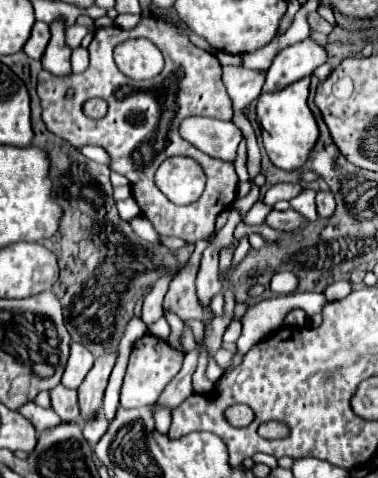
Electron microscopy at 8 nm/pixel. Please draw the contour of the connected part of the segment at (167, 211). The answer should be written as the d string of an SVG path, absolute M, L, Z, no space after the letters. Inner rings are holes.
M143 17L133 29L125 31L119 27L103 27L95 31L95 37L89 45L91 63L87 71L71 77L53 77L51 73L41 71L37 81L37 95L41 99L41 117L51 133L69 141L73 147L81 149L83 145L101 145L113 159L111 169L125 175L131 181L131 191L141 207L143 215L153 223L155 231L163 237L181 237L189 243L207 239L215 231L215 217L225 211L237 191L237 173L233 163L223 159L209 157L199 151L195 145L185 141L179 135L179 125L187 117L213 117L213 119L231 119L231 99L223 85L223 69L219 59L209 51L197 51L185 35L181 35L171 23L147 23ZM145 37L153 41L159 51L165 55L163 71L151 81L133 81L119 73L113 61L115 45L131 39ZM73 87L73 97L67 97L67 89ZM101 97L109 103L109 111L103 119L87 119L81 111L81 105L91 99ZM175 155L185 155L195 159L203 173L207 175L207 187L191 205L179 207L173 205L155 185L157 167Z

